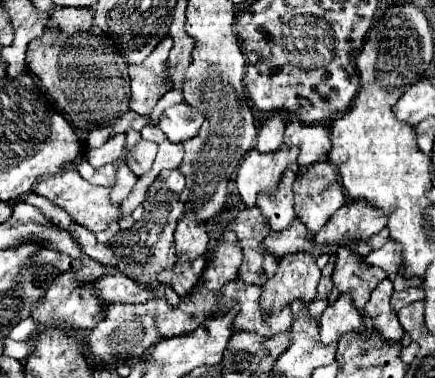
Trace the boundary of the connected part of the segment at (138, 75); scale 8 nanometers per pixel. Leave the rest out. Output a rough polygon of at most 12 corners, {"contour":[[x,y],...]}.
{"contour":[[166,36],[142,64],[130,64],[130,108],[150,114],[166,94]]}

